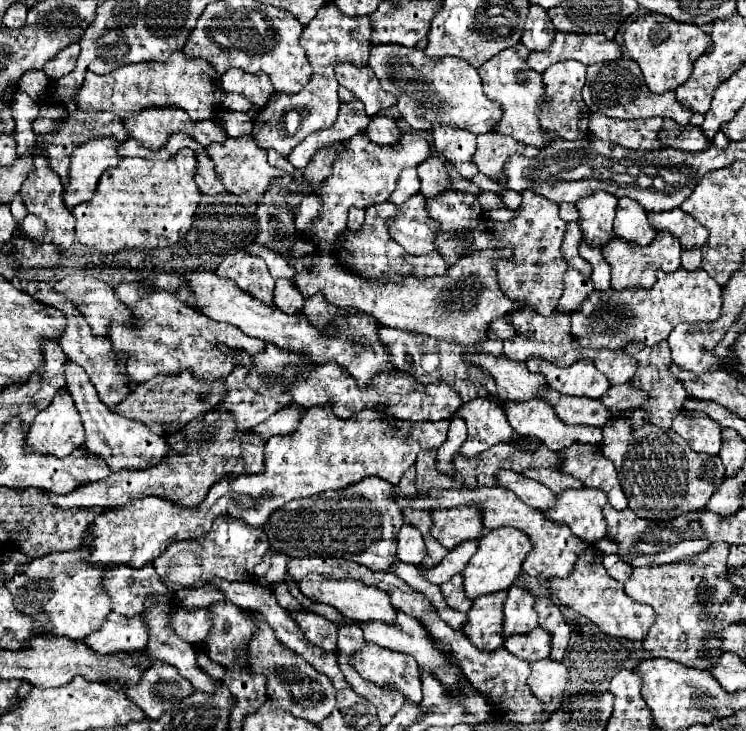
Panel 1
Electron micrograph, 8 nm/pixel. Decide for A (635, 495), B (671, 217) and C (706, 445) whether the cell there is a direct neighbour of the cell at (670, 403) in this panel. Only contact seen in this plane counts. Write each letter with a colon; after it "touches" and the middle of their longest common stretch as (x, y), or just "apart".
A: touches (660, 426)
B: apart
C: touches (674, 417)

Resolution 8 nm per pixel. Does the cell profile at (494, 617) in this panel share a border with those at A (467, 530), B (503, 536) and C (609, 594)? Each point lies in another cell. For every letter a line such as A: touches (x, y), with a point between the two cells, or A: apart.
A: apart
B: touches (489, 593)
C: apart

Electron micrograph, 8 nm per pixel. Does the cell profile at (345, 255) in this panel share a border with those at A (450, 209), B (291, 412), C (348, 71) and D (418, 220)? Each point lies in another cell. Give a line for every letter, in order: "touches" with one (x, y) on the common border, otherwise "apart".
A: touches (442, 257)
B: apart
C: apart
D: touches (400, 243)

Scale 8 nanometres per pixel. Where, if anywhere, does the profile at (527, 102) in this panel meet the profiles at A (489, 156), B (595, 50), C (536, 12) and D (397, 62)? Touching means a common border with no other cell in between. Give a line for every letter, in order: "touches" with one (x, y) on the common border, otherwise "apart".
A: touches (515, 139)
B: touches (530, 67)
C: touches (525, 46)
D: touches (489, 98)

